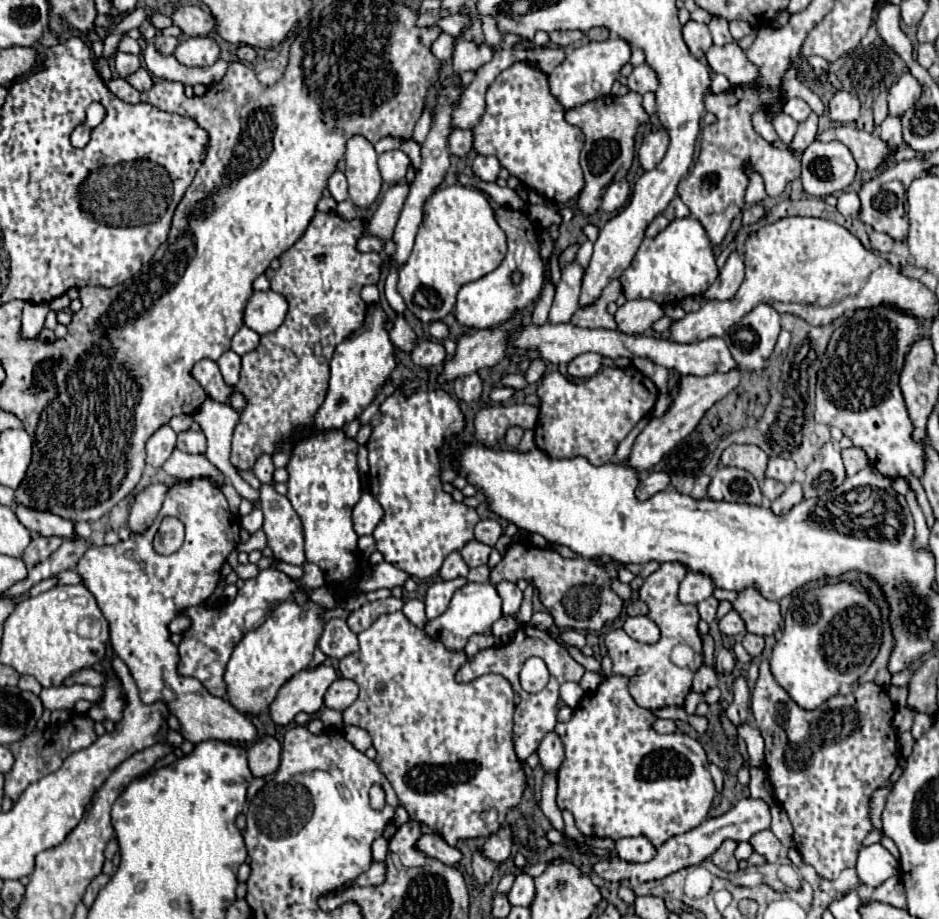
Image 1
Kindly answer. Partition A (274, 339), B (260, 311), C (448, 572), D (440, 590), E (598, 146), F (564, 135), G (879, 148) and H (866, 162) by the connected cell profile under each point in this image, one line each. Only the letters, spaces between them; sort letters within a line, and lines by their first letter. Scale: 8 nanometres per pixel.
A
B
C
D
E
F
G H

